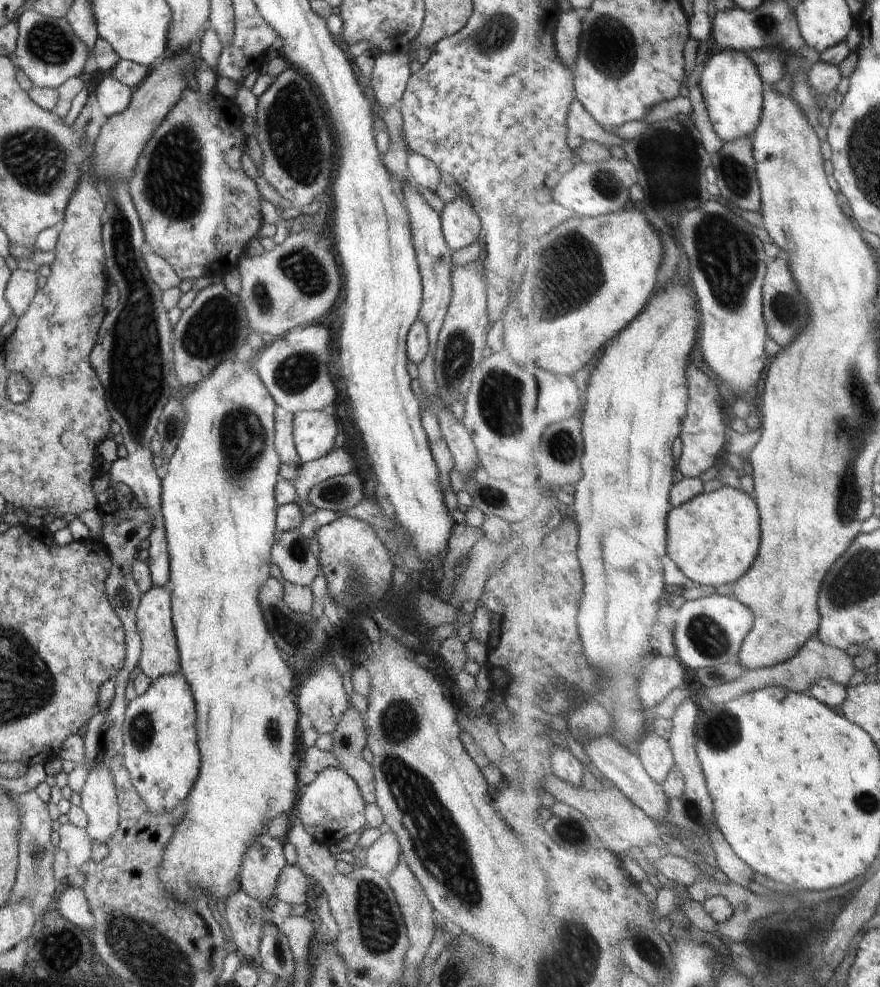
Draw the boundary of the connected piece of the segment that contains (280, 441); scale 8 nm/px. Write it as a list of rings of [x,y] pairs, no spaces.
[[[277,406],[274,412],[275,438],[274,448],[277,451],[280,464],[299,467],[302,463],[294,446],[294,424],[292,424],[293,414],[286,412],[284,408]]]

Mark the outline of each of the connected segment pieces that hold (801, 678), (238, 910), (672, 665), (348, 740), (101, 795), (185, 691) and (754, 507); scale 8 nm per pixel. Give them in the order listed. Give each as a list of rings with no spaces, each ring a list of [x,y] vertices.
[[[815,636],[790,661],[777,666],[747,670],[743,676],[733,682],[726,682],[726,684],[720,684],[720,686],[703,689],[701,697],[704,699],[705,706],[712,706],[728,703],[744,696],[744,694],[754,693],[774,686],[811,695],[812,686],[822,678],[836,680],[836,682],[840,682],[847,688],[857,672],[853,659],[847,654],[846,650],[829,646],[818,636]]]
[[[243,891],[228,896],[224,904],[224,920],[230,927],[236,952],[241,958],[255,963],[260,940],[264,936],[264,926],[272,916],[258,900],[247,896]]]
[[[676,653],[656,655],[656,660],[648,659],[647,669],[640,685],[644,706],[653,715],[656,706],[660,706],[668,696],[677,690],[685,690],[687,669]]]
[[[350,706],[330,735],[333,738],[330,752],[340,762],[342,770],[356,782],[364,802],[375,804],[374,774],[362,754],[366,745],[366,734],[361,713]]]
[[[95,761],[90,768],[79,794],[89,821],[85,832],[90,839],[106,845],[118,828],[119,805],[114,778],[101,761]]]
[[[181,672],[152,679],[146,694],[129,702],[122,728],[124,767],[148,812],[174,810],[194,787],[200,767],[196,722],[196,704]]]
[[[733,486],[703,493],[670,512],[670,557],[696,583],[724,586],[738,582],[758,560],[762,526],[756,498]]]

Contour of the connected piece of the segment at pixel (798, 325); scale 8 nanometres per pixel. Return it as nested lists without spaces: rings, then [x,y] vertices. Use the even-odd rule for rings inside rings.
[[[784,258],[772,259],[765,283],[765,318],[770,326],[770,336],[784,349],[792,346],[794,340],[804,332],[808,320],[812,321],[812,310],[806,294],[802,294],[793,267]]]

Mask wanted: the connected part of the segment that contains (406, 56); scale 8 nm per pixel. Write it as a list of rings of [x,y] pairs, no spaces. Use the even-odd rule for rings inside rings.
[[[406,49],[394,52],[382,52],[374,56],[374,72],[370,84],[376,100],[388,109],[399,106],[412,72],[410,71],[410,54]]]

